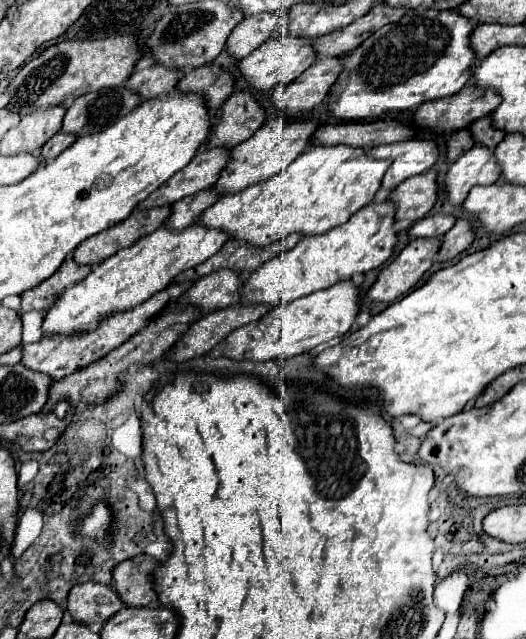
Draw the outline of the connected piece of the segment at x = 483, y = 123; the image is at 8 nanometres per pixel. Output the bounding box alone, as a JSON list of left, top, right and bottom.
[468,116,504,148]

